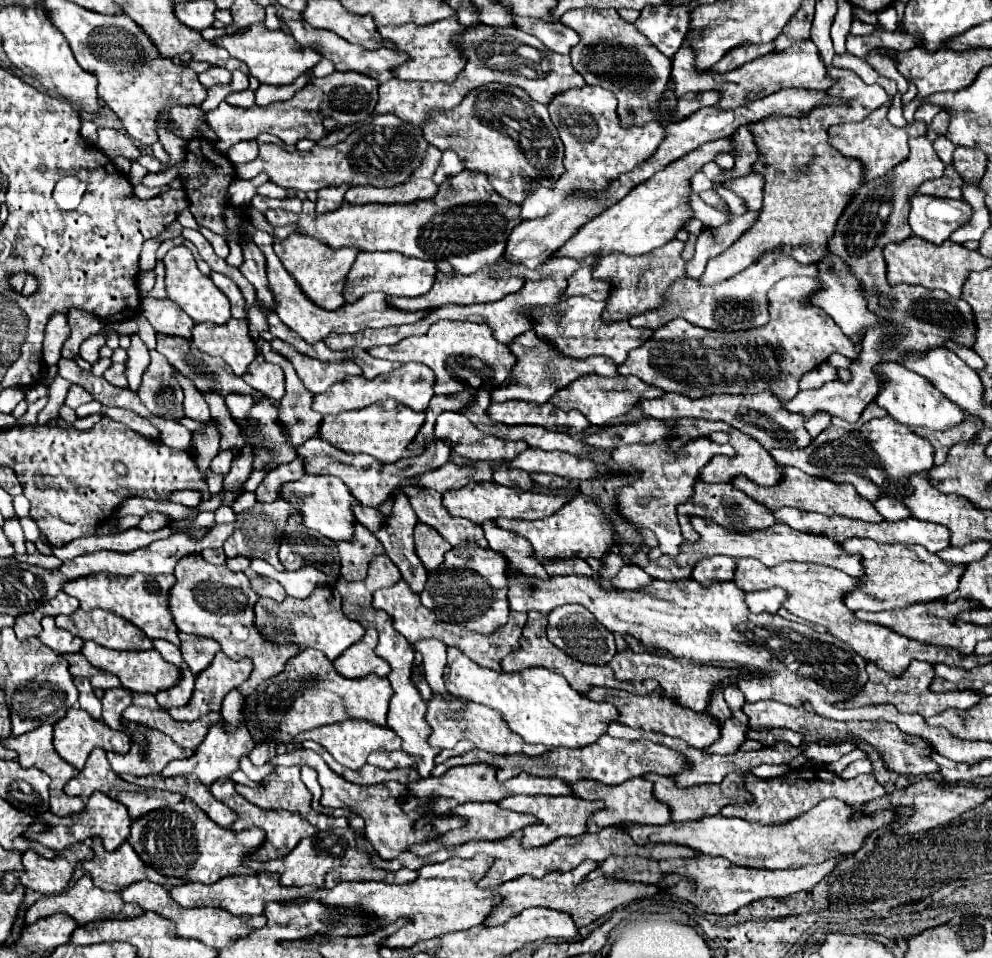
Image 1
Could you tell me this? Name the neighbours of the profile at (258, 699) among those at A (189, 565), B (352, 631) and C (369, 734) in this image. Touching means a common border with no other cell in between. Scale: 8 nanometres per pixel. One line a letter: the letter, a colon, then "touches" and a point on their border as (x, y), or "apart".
A: touches (273, 675)
B: touches (308, 647)
C: touches (340, 722)

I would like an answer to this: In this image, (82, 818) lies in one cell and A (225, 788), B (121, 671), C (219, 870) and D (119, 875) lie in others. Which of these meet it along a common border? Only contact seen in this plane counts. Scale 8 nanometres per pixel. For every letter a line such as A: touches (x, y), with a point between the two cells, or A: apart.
A: apart
B: apart
C: touches (129, 830)
D: touches (104, 846)

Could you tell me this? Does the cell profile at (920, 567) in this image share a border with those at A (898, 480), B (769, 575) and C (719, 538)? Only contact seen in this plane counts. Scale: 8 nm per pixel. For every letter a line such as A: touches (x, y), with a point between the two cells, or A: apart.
A: apart
B: touches (845, 593)
C: touches (854, 554)

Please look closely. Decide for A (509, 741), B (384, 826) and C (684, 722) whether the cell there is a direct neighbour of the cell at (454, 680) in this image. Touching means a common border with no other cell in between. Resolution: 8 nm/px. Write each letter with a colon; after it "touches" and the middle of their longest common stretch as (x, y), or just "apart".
A: touches (493, 710)
B: apart
C: touches (616, 707)

